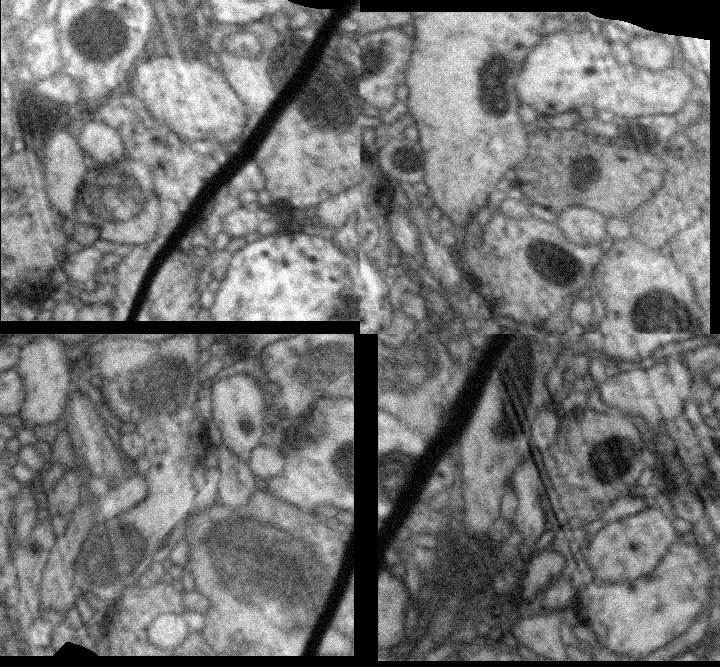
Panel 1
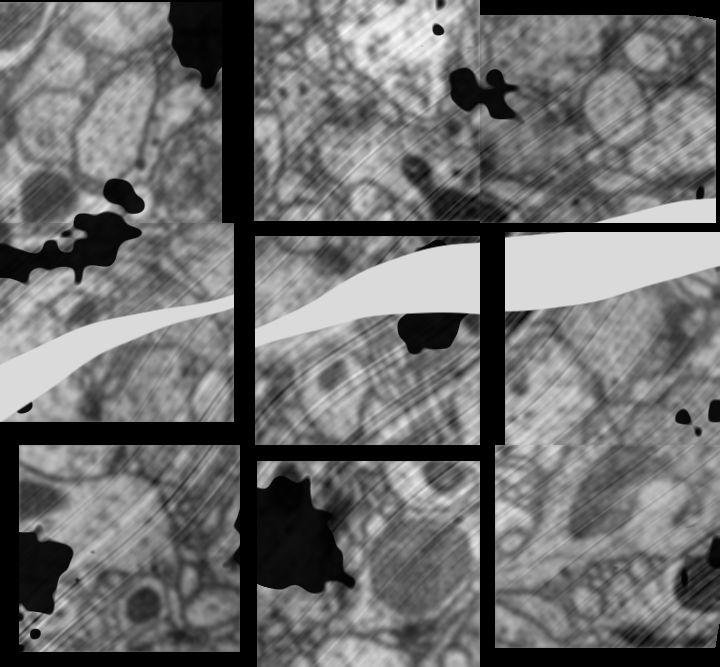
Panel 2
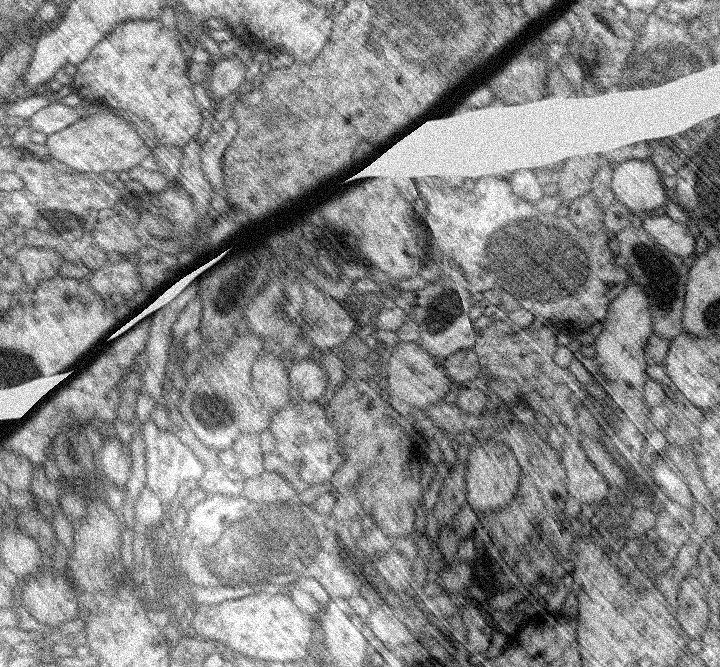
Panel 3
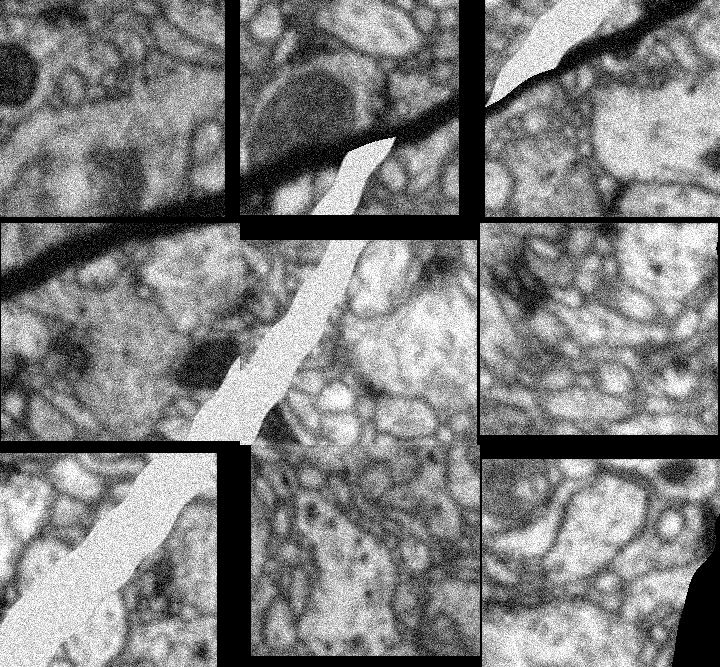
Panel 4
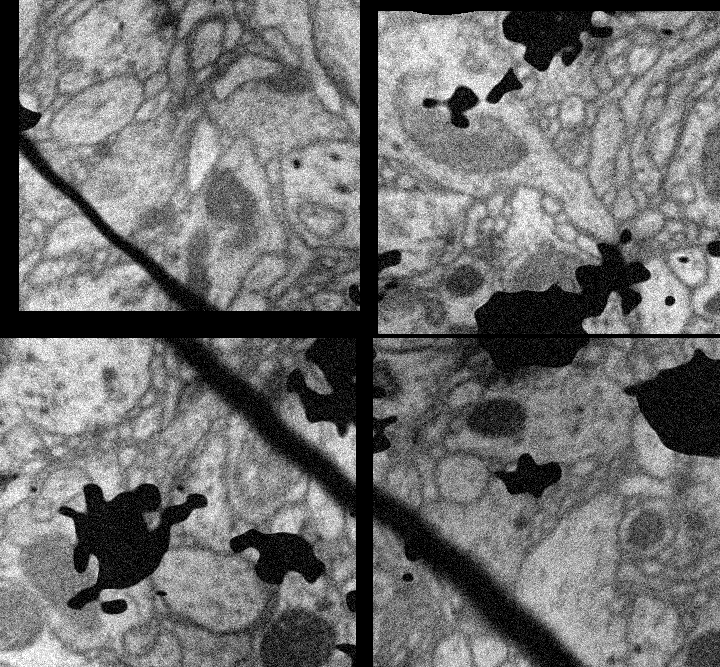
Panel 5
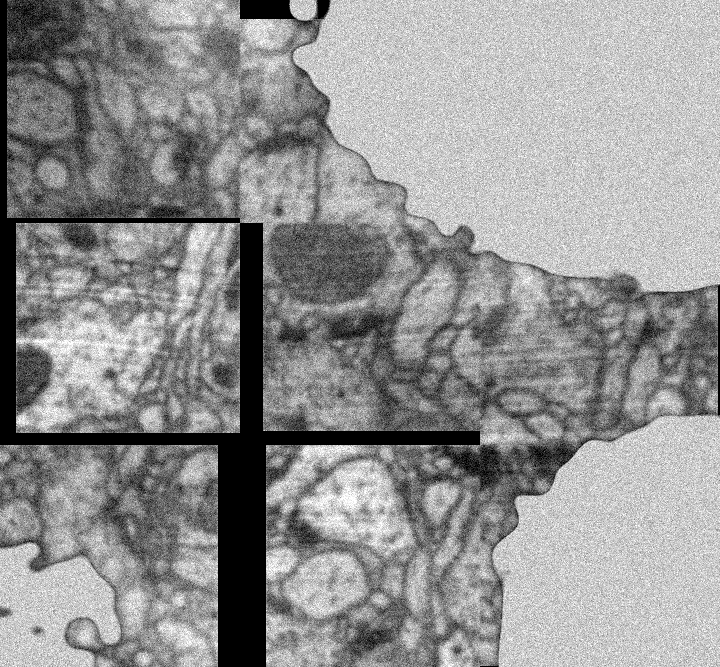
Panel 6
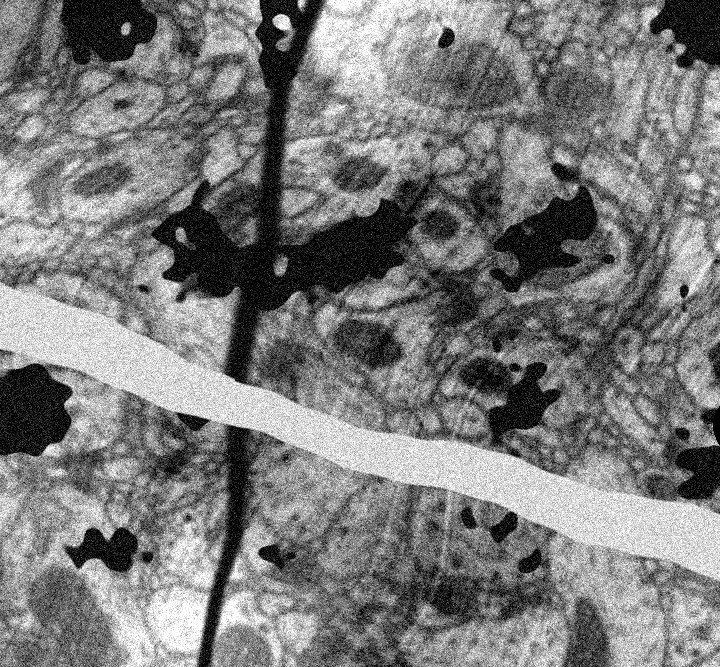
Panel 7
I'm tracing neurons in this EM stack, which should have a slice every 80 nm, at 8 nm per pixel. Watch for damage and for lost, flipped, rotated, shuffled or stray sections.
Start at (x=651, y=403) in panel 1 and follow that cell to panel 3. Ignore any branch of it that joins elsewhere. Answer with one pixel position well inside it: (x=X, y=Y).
(x=37, y=263)

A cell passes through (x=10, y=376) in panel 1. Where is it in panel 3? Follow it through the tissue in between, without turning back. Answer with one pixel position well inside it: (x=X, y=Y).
(x=671, y=234)

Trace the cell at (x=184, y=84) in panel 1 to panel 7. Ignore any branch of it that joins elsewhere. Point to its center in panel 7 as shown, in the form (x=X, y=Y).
(x=184, y=621)

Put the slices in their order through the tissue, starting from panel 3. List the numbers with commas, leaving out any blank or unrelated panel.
3, 6, 4, 2, 5, 7, 1

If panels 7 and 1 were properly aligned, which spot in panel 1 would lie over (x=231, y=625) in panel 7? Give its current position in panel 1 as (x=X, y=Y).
(x=98, y=71)

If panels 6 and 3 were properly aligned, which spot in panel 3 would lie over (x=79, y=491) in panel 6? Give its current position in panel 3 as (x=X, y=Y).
(x=97, y=555)

